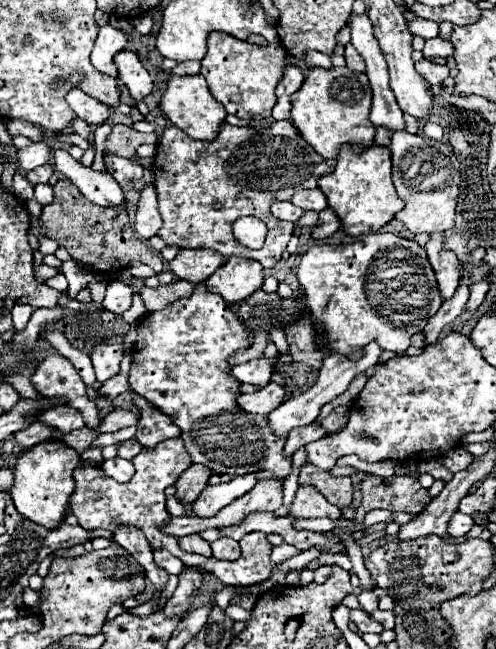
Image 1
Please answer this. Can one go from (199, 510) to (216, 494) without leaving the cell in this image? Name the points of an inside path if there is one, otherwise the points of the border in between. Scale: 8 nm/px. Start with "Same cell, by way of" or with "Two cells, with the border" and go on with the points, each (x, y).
Same cell, by way of (209, 511)

